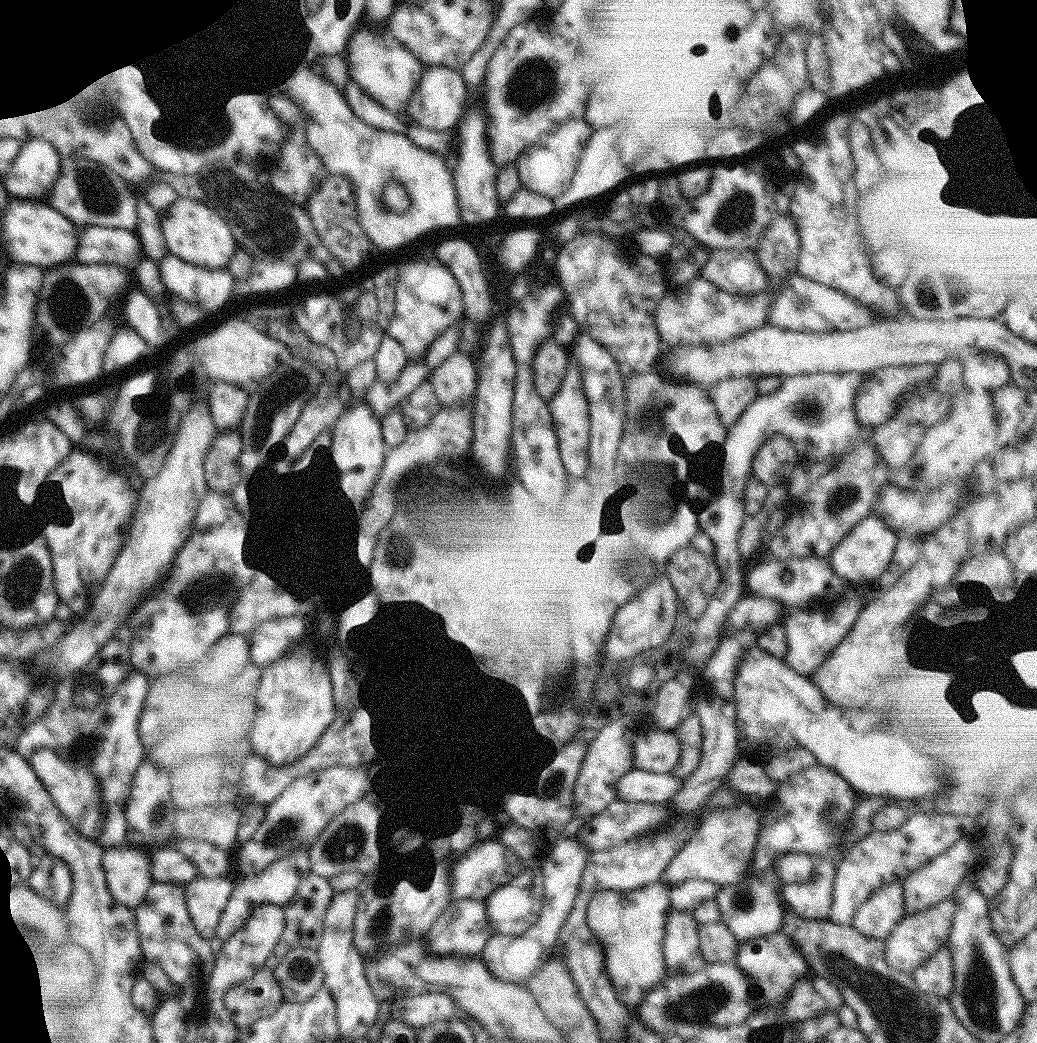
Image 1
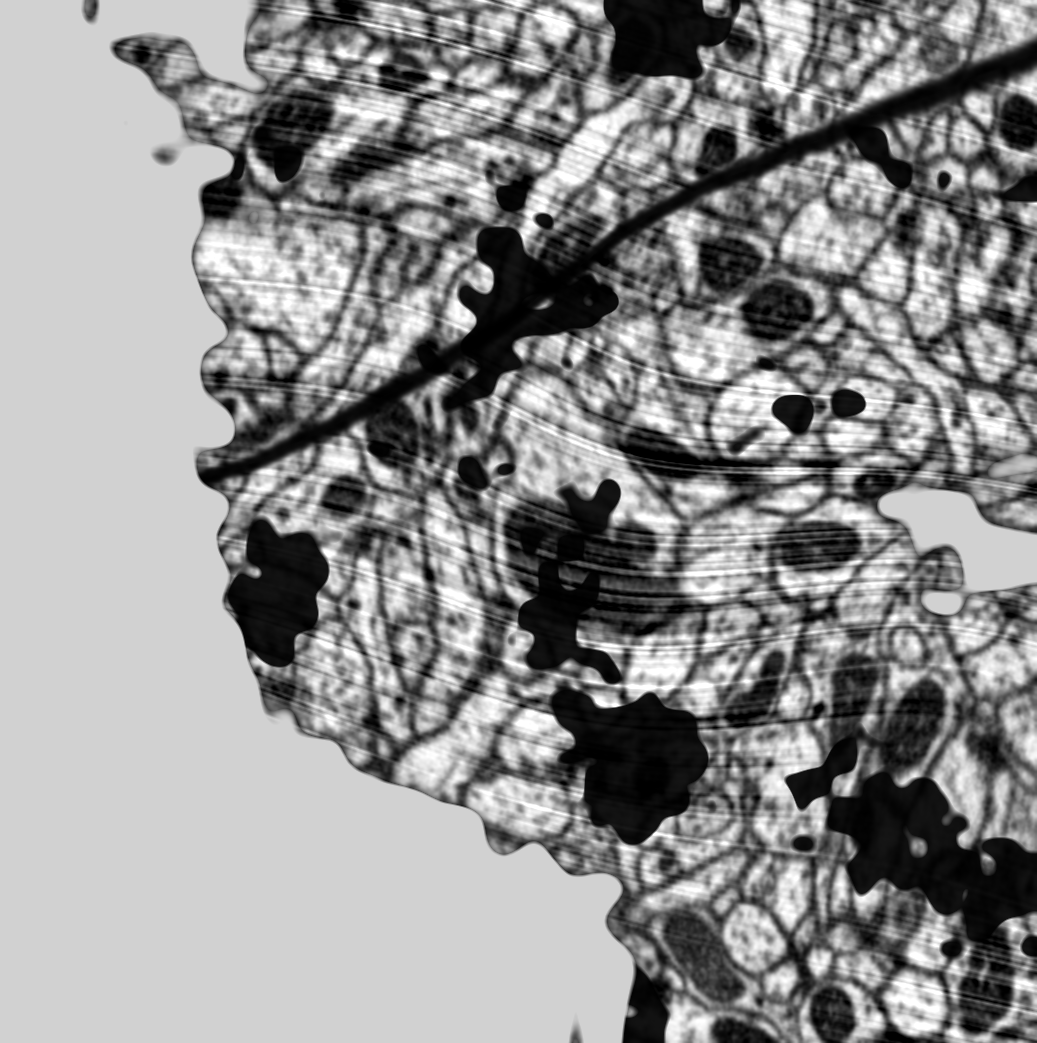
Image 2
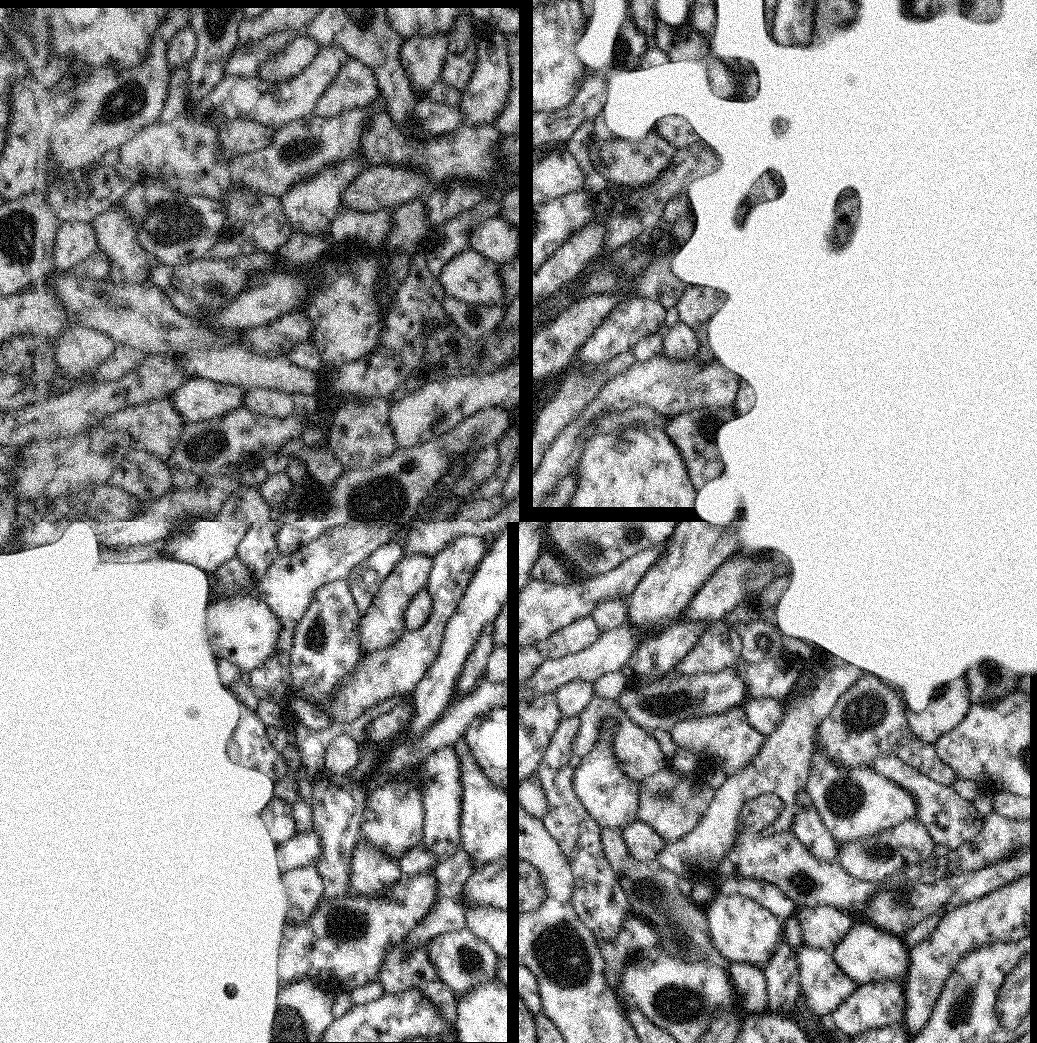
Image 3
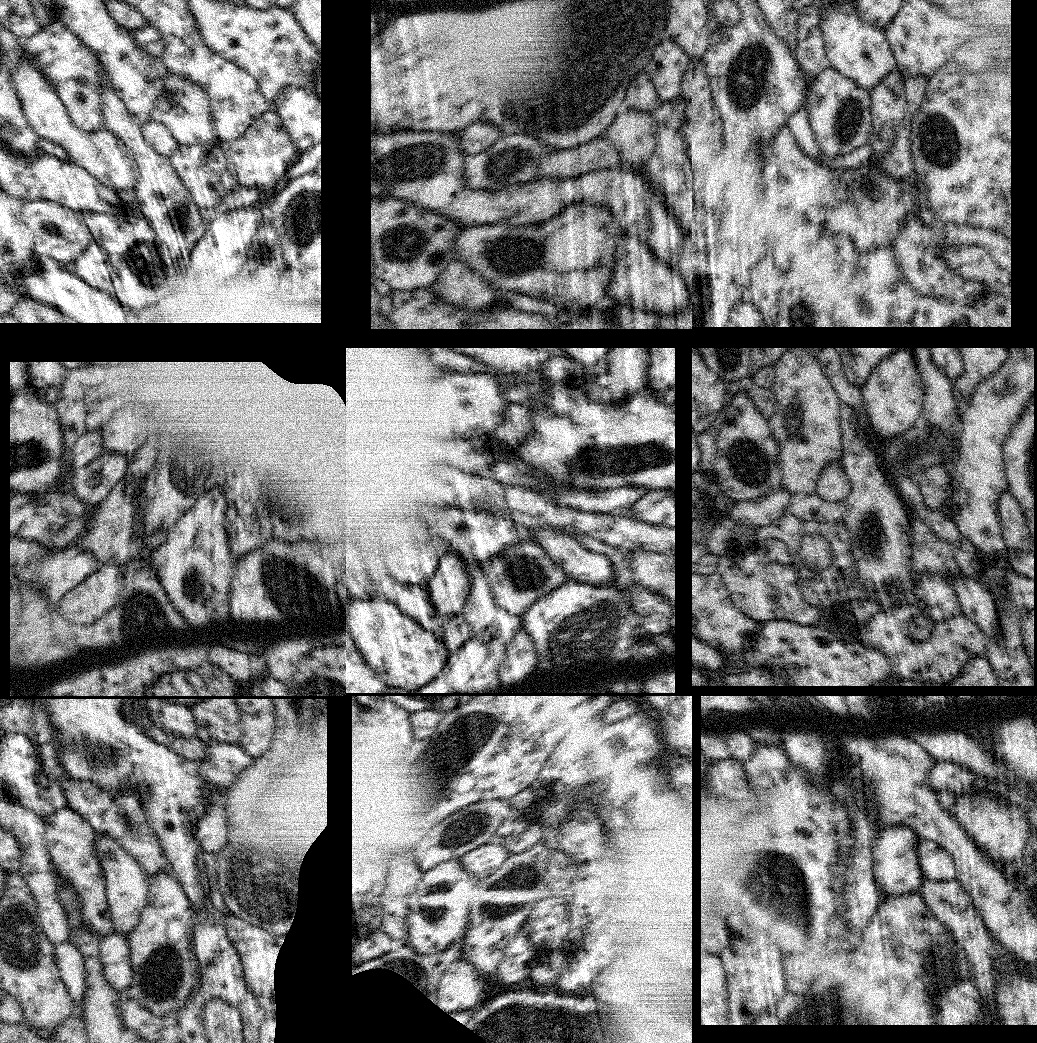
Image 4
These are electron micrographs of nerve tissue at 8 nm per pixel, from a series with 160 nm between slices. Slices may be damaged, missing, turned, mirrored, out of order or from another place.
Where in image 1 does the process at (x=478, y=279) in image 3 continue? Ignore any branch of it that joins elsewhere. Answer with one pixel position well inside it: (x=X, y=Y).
(x=654, y=750)

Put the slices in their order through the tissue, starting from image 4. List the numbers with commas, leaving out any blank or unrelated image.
4, 2, 1, 3

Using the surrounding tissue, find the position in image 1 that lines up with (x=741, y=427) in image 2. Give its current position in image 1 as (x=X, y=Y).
(x=309, y=713)

